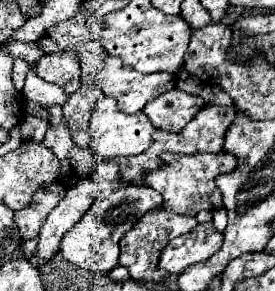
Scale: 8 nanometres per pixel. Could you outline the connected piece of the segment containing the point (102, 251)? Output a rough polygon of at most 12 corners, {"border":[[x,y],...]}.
{"border":[[145,185],[96,201],[60,253],[90,273],[118,265],[118,241],[160,211]]}

